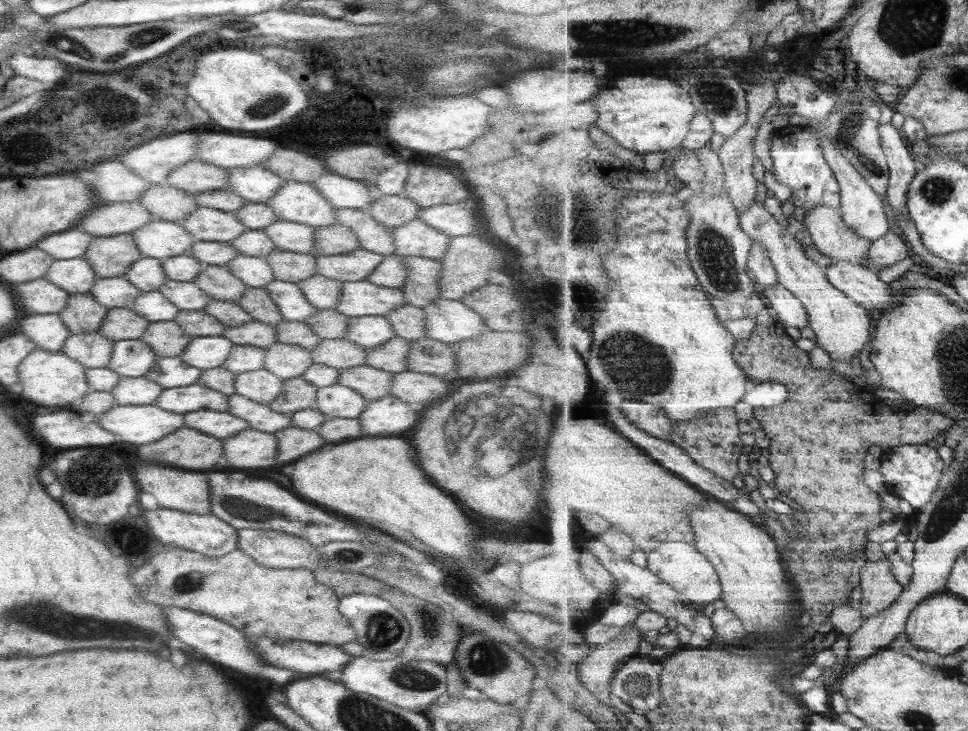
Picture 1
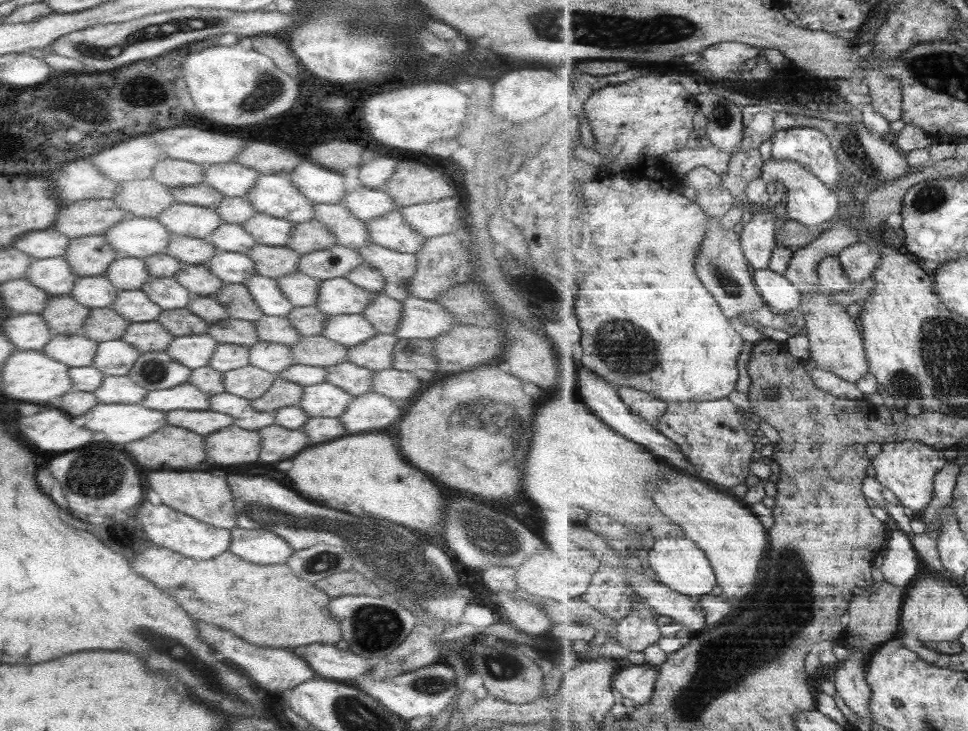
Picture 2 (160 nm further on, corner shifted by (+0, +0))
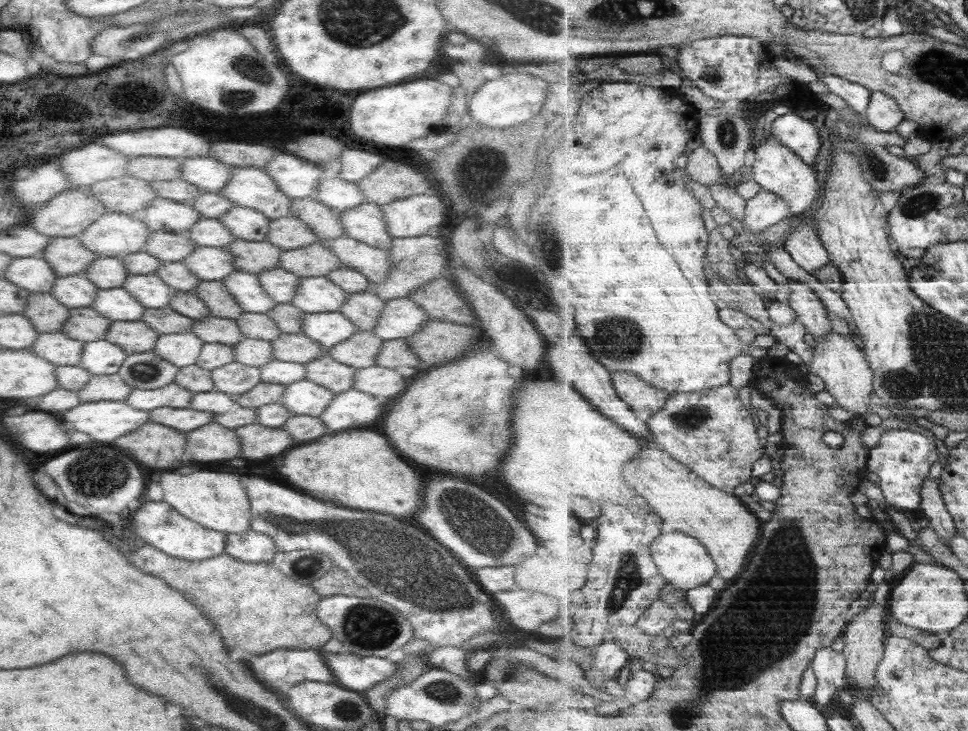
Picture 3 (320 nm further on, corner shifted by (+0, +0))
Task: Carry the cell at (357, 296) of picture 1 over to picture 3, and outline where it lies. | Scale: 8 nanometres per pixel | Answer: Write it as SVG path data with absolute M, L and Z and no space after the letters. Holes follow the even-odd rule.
M326 276L299 279L298 285L289 303L303 313L335 312L347 300L348 294L335 287L330 280L327 280Z

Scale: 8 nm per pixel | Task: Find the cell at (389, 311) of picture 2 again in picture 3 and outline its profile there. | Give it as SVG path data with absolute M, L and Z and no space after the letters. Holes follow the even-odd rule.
M359 292L348 294L338 311L353 324L355 331L369 331L374 327L383 303L385 302L372 293Z

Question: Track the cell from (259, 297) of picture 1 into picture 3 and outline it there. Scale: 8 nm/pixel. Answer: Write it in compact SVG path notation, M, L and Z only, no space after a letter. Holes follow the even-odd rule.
M199 281L193 293L204 303L211 316L233 320L243 312L220 281Z

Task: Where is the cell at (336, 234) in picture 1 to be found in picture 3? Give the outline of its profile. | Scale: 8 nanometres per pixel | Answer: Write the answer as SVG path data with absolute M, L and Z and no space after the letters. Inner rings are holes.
M285 216L285 218L270 220L266 242L283 251L303 248L318 240L301 221L293 216Z

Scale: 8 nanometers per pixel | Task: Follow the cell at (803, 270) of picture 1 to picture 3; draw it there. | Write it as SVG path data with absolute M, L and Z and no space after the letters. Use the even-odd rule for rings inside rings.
M830 330L827 336L814 344L815 353L809 372L819 376L825 389L836 399L837 405L849 412L854 412L855 420L861 422L870 412L871 394L874 393L874 370L870 368L866 353L851 335L841 335Z

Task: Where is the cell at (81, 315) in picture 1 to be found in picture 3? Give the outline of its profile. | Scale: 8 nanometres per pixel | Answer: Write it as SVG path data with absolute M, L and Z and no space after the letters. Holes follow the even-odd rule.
M29 293L27 296L27 304L21 314L27 317L27 320L31 323L31 326L37 333L57 332L60 324L66 321L69 308L59 304L55 301L55 298L51 294L47 293Z

